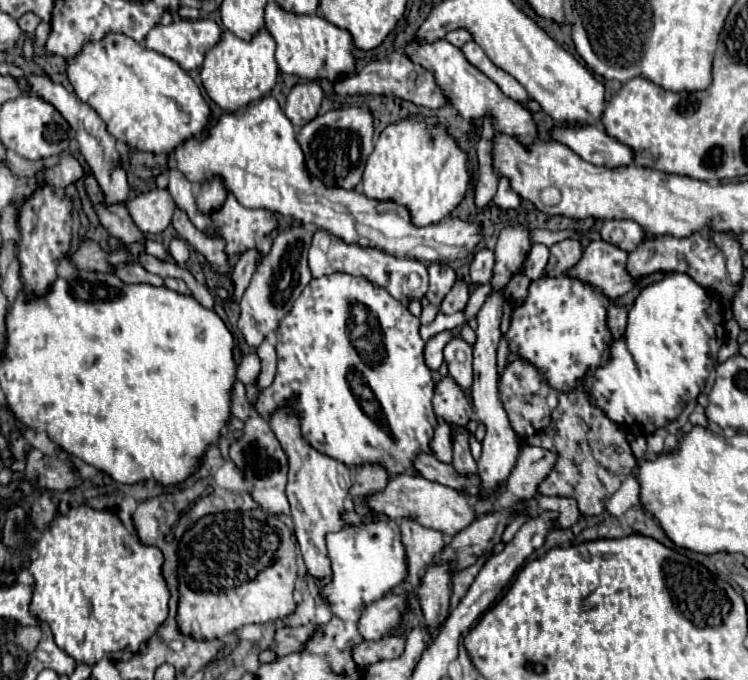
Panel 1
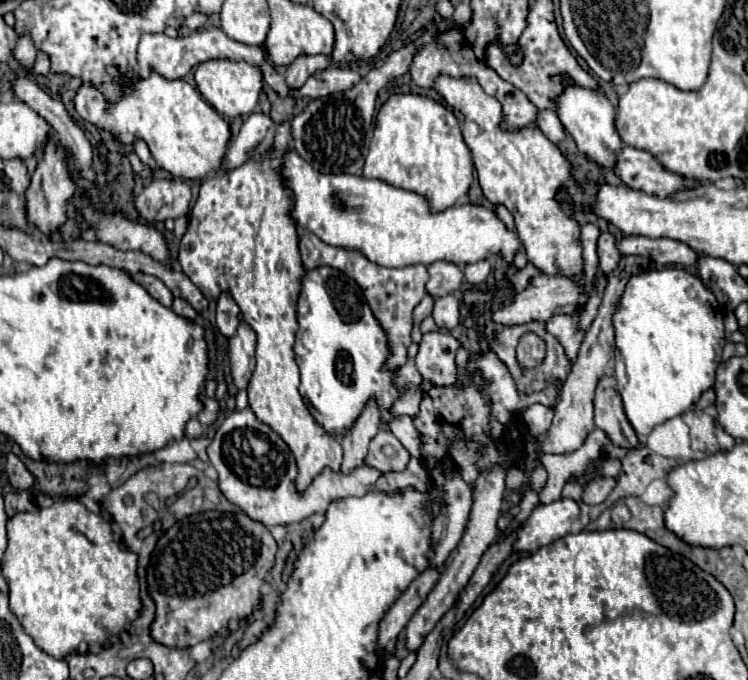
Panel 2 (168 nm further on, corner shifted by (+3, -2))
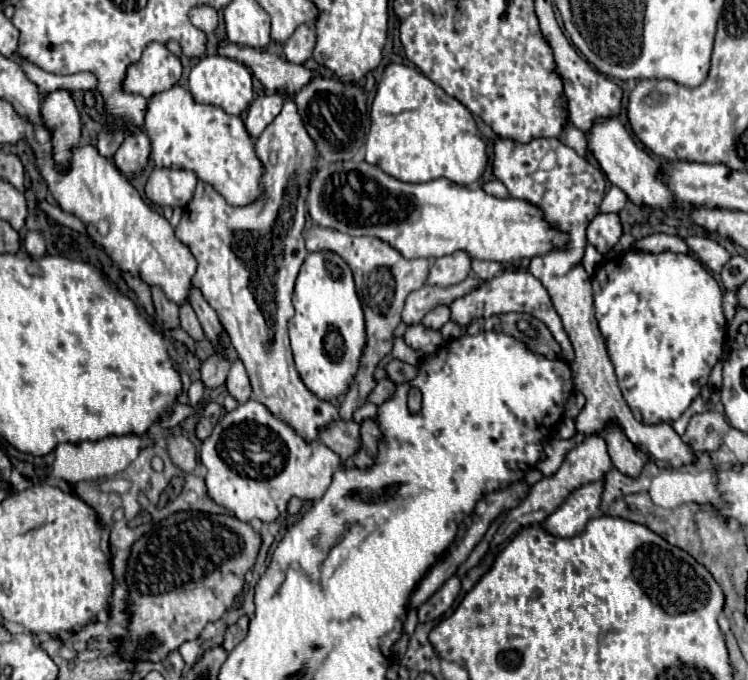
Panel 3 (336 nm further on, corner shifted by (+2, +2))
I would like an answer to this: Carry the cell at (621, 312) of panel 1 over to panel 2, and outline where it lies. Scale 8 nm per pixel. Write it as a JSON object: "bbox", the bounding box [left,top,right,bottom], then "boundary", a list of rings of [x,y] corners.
{"bbox":[595,377,639,449],"boundary":[[[603,377],[597,383],[597,391],[595,391],[595,425],[605,431],[605,435],[609,437],[609,441],[615,447],[625,447],[625,449],[635,449],[639,445],[639,439],[635,435],[635,429],[631,427],[625,411],[623,411],[623,403],[621,403],[621,395],[615,387],[615,379],[613,377]]]}

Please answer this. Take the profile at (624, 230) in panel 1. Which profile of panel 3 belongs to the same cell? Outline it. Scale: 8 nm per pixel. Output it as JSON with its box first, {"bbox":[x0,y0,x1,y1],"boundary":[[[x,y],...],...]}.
{"bbox":[684,235,730,273],"boundary":[[[692,235],[692,237],[686,237],[684,241],[686,241],[690,253],[696,255],[714,273],[718,273],[722,269],[722,265],[730,259],[730,253],[710,237],[694,237]]]}

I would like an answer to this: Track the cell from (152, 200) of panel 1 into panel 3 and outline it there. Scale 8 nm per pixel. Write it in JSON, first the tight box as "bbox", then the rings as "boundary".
{"bbox":[146,169,198,207],"boundary":[[[154,169],[146,183],[146,197],[160,207],[186,207],[198,177],[186,169]]]}

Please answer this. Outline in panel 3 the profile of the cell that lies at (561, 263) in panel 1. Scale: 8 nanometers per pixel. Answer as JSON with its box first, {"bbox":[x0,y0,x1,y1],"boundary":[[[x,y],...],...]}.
{"bbox":[402,275,484,325],"boundary":[[[468,275],[464,281],[460,281],[458,285],[452,285],[452,287],[424,285],[422,289],[412,291],[408,295],[404,311],[402,311],[402,321],[406,325],[416,325],[436,305],[448,305],[448,303],[452,303],[452,299],[460,299],[460,295],[468,295],[468,291],[472,291],[472,287],[480,287],[480,283],[484,283],[480,277]]]}

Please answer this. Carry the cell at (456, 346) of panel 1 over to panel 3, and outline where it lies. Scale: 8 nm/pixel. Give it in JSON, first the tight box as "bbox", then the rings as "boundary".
{"bbox":[404,323,444,357],"boundary":[[[420,323],[410,325],[408,331],[404,333],[404,339],[412,349],[422,351],[426,357],[436,355],[436,351],[444,345],[444,337],[440,335],[440,331],[432,331]]]}

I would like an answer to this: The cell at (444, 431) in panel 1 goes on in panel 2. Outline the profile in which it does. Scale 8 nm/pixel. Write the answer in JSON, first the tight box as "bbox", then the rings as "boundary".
{"bbox":[383,415,419,457],"boundary":[[[401,415],[392,421],[383,421],[385,429],[392,433],[403,447],[407,447],[407,451],[413,457],[419,457],[419,435],[415,435],[415,425],[413,418],[407,415]]]}

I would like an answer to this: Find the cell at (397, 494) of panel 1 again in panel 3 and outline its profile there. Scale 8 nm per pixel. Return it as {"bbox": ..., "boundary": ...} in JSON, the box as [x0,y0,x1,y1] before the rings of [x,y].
{"bbox":[200,399,346,523],"boundary":[[[248,399],[246,405],[238,405],[220,419],[212,435],[204,439],[200,459],[208,469],[206,487],[210,499],[232,509],[234,515],[246,523],[252,519],[264,523],[276,521],[286,511],[292,497],[302,501],[320,499],[332,483],[332,475],[340,467],[346,467],[324,443],[306,443],[292,427],[254,399]]]}

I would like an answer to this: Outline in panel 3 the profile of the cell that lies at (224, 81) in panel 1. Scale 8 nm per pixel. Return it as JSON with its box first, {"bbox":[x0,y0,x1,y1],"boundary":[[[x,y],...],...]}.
{"bbox":[188,55,254,115],"boundary":[[[212,55],[212,57],[200,59],[194,65],[194,69],[190,71],[190,79],[188,81],[190,81],[190,91],[192,91],[192,95],[194,95],[196,101],[210,103],[210,105],[218,105],[218,107],[222,107],[230,115],[244,113],[248,109],[250,101],[254,99],[250,71],[242,63],[232,61],[228,57]]]}

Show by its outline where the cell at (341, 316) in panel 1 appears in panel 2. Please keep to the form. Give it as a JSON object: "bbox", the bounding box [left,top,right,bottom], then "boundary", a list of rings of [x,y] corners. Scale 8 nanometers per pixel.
{"bbox":[295,267,403,437],"boundary":[[[333,267],[309,269],[299,293],[297,321],[295,361],[301,373],[299,393],[319,413],[315,419],[325,431],[337,437],[343,435],[371,397],[379,399],[381,419],[389,421],[393,417],[389,409],[403,395],[403,389],[395,389],[391,371],[381,369],[383,359],[387,359],[387,335],[383,335],[383,329],[371,315],[359,285]]]}

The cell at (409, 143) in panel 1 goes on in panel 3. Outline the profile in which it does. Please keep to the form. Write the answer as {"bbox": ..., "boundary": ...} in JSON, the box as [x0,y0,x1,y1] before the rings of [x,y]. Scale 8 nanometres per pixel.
{"bbox":[366,65,488,187],"boundary":[[[406,65],[386,67],[370,107],[370,121],[366,161],[400,181],[426,183],[444,177],[466,187],[478,181],[488,163],[486,145],[478,137],[472,113],[418,69]]]}

